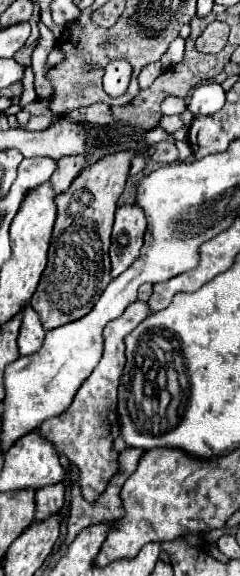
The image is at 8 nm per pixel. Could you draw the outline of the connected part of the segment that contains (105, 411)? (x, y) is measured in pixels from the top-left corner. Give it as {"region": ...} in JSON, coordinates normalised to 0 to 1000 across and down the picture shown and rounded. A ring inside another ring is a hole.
{"region":[[[567,521],[525,535],[525,542],[450,559],[433,569],[433,611],[408,628],[408,635],[383,642],[383,649],[342,663],[325,674],[292,708],[217,729],[192,729],[167,743],[158,753],[217,767],[233,778],[233,788],[275,792],[292,806],[325,813],[325,840],[342,851],[342,861],[367,872],[392,872],[450,844],[458,830],[492,823],[492,785],[475,781],[475,764],[500,753],[500,736],[492,736],[492,719],[483,719],[483,698],[492,698],[492,667],[500,653],[525,632],[517,622],[517,587],[617,549],[617,531],[608,524]]]}

